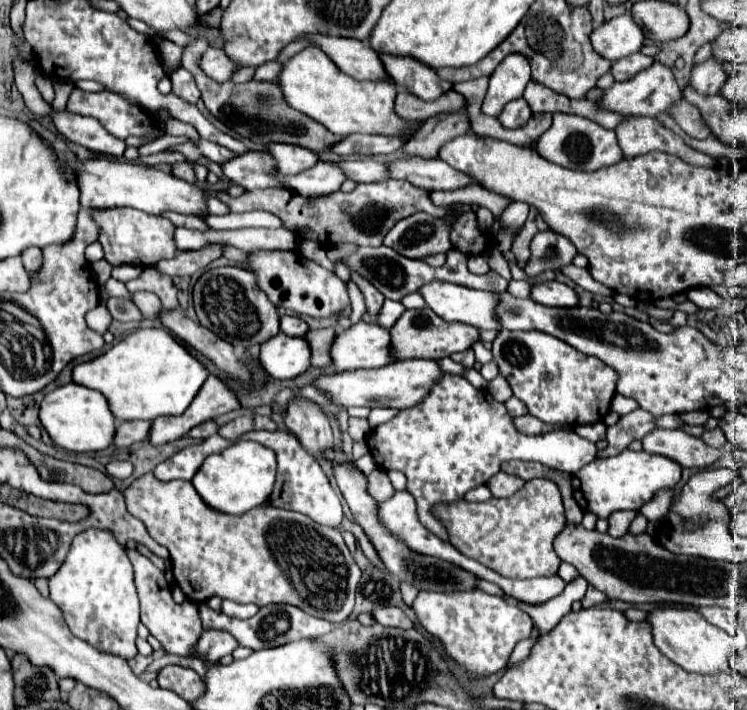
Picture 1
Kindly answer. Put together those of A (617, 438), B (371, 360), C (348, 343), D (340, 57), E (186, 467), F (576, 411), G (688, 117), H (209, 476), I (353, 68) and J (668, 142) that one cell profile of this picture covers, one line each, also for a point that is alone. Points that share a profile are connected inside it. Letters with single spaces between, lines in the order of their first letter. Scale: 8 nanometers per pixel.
A
B C
D I
E
F
G
H
J

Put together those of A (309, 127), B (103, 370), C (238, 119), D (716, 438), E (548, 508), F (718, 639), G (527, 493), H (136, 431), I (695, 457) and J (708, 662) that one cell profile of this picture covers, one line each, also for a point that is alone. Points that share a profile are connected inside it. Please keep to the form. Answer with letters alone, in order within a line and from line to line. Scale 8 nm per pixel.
A C
B
D
E G
F J
H
I

